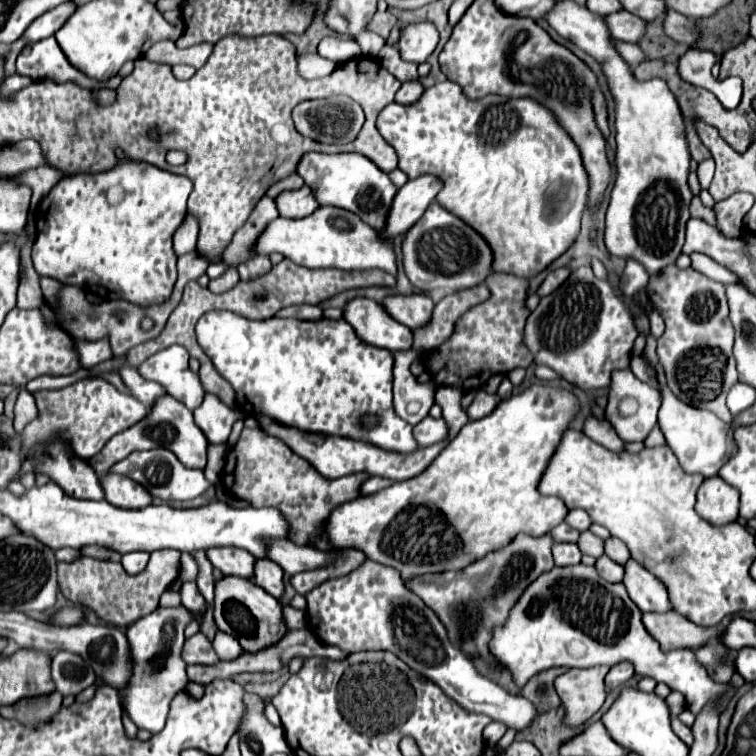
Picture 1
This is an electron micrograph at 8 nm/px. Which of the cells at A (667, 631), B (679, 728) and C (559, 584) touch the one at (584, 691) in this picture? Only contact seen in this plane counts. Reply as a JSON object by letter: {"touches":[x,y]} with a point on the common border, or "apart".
{"A":"apart","B":"apart","C":{"touches":[588,667]}}

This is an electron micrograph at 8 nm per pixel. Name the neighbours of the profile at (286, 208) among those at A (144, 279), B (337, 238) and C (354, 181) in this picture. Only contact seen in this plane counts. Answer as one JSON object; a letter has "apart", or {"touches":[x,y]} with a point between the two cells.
{"A":"apart","B":{"touches":[299,217]},"C":{"touches":[312,193]}}

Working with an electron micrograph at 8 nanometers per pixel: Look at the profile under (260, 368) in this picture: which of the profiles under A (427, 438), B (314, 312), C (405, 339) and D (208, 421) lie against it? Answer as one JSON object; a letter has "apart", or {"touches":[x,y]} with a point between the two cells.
{"A":{"touches":[414,437]},"B":{"touches":[298,318]},"C":{"touches":[362,339]},"D":{"touches":[239,411]}}

